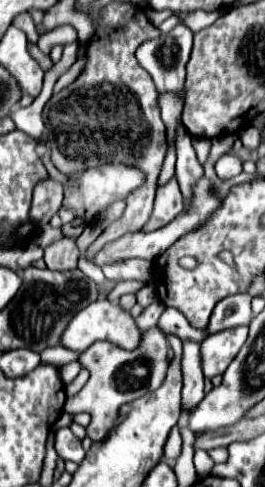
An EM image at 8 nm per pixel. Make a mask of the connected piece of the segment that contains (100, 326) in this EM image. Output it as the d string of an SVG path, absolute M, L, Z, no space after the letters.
M96 299L94 303L90 303L90 307L82 309L78 315L74 315L74 319L68 323L66 331L62 333L60 343L70 351L82 353L94 341L110 341L122 349L136 349L140 343L140 331L134 325L134 319L130 313L122 311L116 303L110 303L108 299Z

